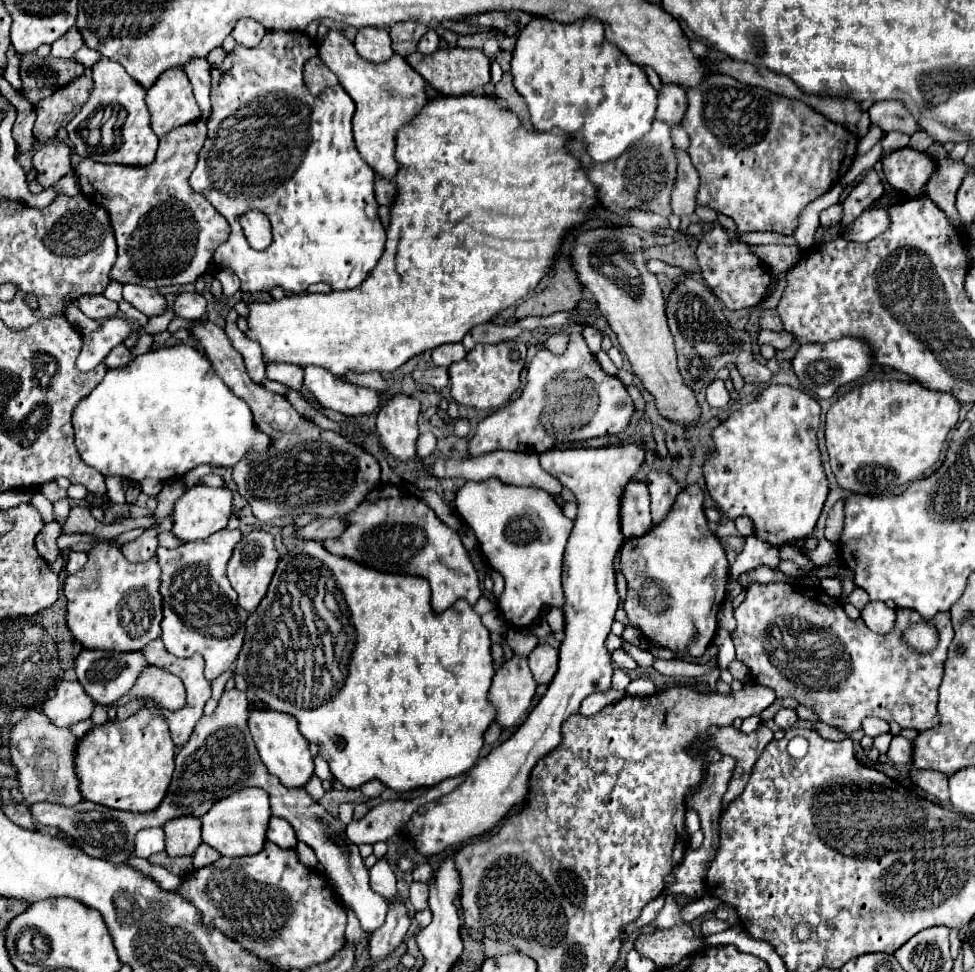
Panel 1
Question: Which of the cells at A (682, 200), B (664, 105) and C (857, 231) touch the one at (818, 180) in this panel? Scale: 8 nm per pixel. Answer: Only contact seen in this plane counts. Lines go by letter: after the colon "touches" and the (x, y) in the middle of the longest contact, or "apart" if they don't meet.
A: touches (698, 176)
B: touches (687, 107)
C: apart

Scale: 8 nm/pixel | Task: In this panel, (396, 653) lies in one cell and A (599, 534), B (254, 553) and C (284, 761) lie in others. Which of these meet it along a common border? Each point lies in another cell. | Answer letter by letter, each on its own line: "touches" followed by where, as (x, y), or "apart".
A: touches (475, 764)
B: touches (267, 588)
C: touches (293, 717)

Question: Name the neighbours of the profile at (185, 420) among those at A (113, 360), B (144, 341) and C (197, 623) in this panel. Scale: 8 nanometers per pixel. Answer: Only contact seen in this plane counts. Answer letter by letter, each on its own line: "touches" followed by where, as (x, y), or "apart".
A: touches (121, 366)
B: touches (143, 352)
C: apart

